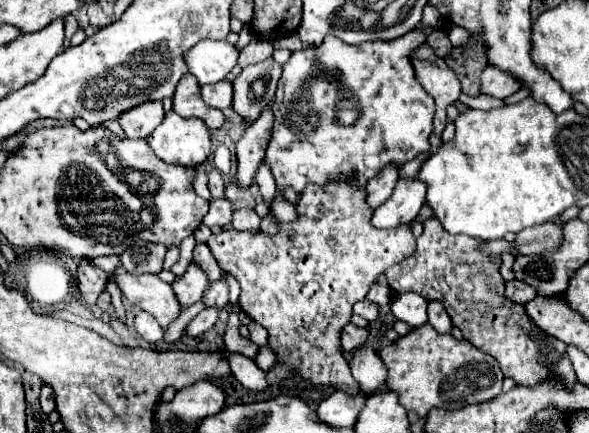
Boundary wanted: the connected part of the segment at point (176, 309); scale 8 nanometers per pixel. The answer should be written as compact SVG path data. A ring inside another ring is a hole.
M118 268L114 272L114 280L132 304L140 306L142 310L150 312L156 320L160 320L162 330L168 330L168 326L180 316L182 308L172 286L162 282L158 276L132 276L124 268Z

